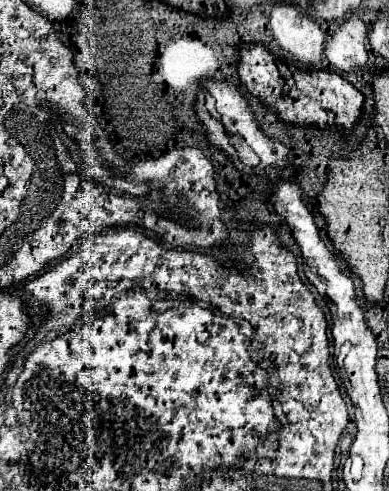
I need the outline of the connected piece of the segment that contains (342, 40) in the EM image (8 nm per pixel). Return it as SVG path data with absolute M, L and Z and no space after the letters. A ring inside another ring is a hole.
M348 16L328 38L326 44L328 62L344 74L362 68L368 60L366 34L368 28L364 26L364 22L358 16Z

